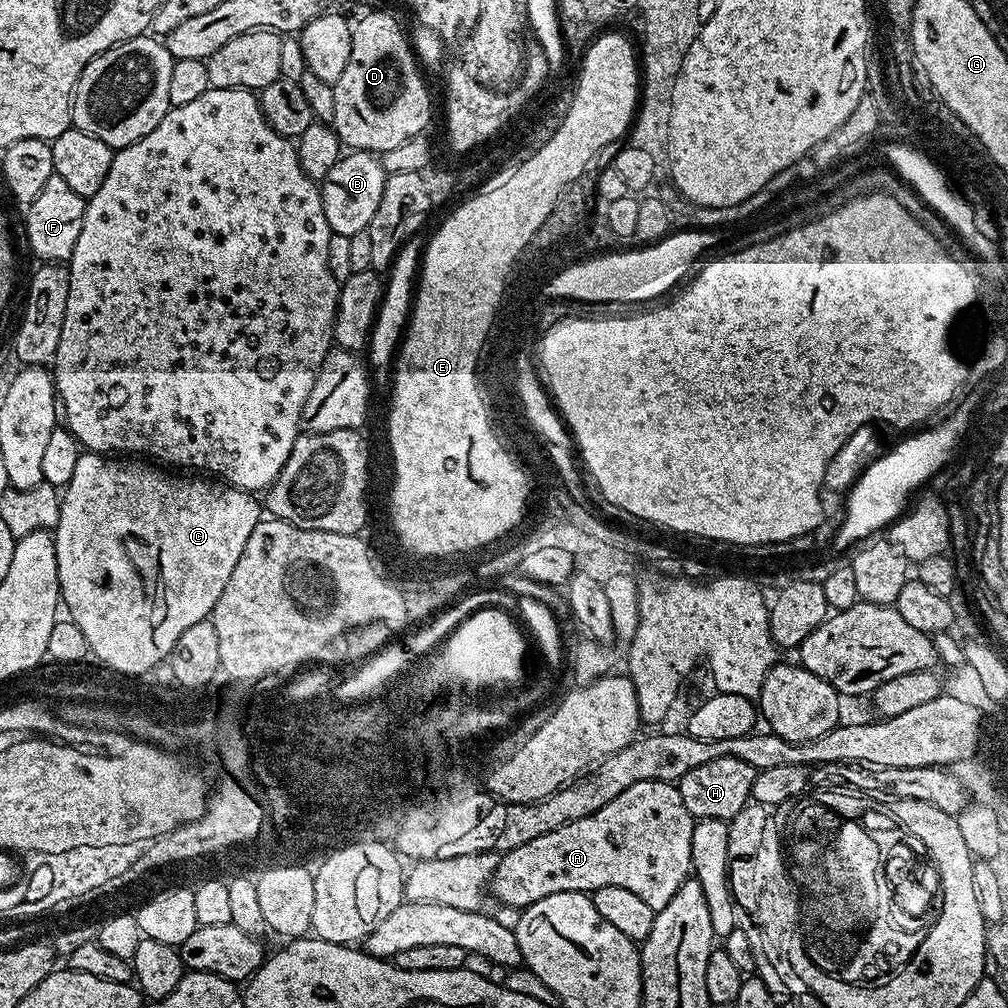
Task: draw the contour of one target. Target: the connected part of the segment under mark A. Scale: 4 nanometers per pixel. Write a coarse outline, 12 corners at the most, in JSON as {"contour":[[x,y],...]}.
{"contour":[[647,780],[503,853],[519,910],[622,886],[662,909],[693,871],[694,818]]}

